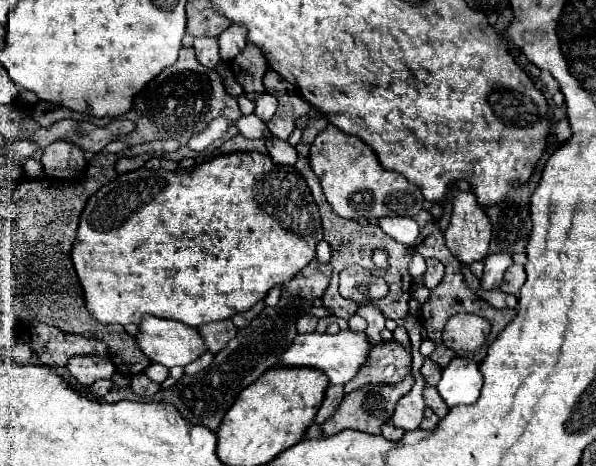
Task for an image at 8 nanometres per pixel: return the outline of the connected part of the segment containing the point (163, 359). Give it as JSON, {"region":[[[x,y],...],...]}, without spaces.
{"region":[[[155,316],[141,320],[135,340],[151,362],[159,362],[167,368],[187,366],[207,350],[195,328]]]}

